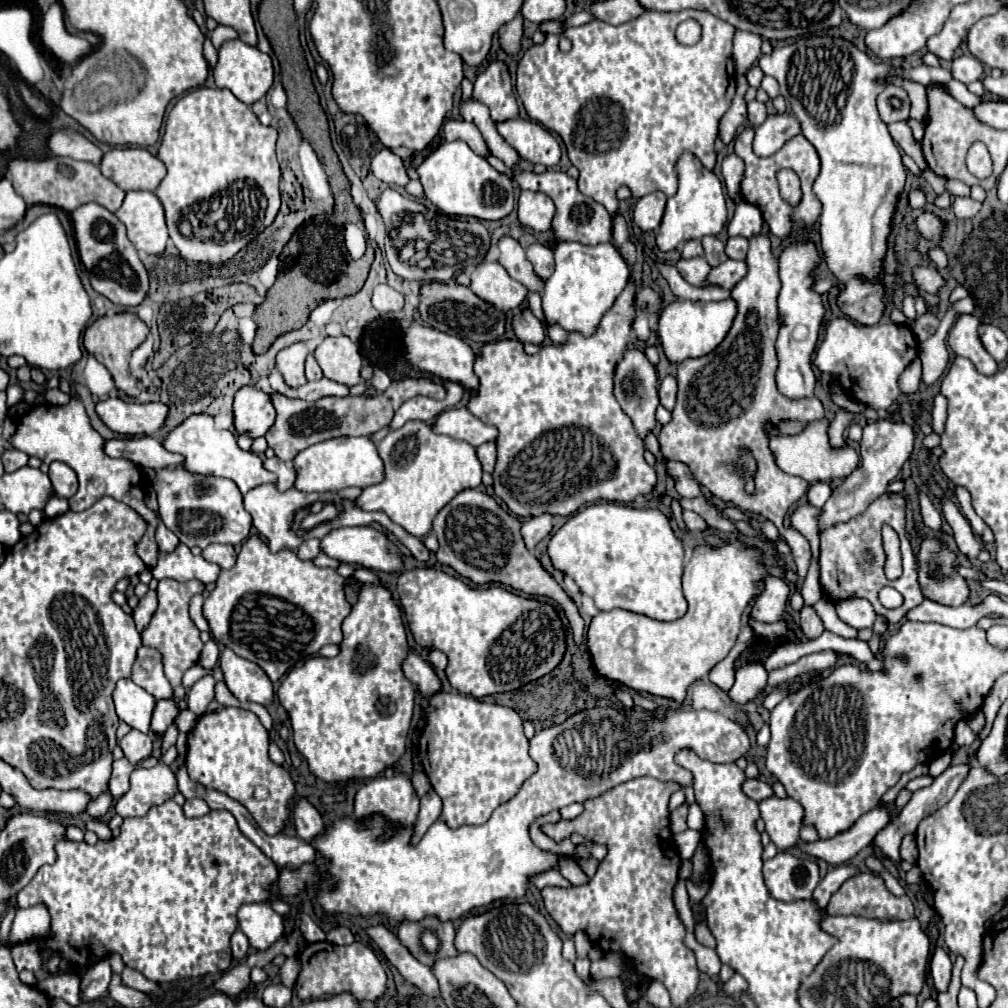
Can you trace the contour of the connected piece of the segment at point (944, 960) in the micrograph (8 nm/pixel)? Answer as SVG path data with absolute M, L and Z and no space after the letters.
M936 946L930 956L930 976L932 976L938 992L946 990L946 986L950 982L950 970L952 970L950 956L940 946Z

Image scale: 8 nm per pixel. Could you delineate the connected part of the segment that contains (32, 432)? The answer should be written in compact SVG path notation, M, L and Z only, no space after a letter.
M70 400L66 406L52 406L52 404L34 404L18 422L16 432L10 436L10 444L28 456L36 456L42 462L54 462L60 460L68 464L78 474L78 492L68 500L70 510L82 512L88 506L92 506L102 496L110 496L114 500L120 500L122 504L128 504L144 522L146 532L136 544L136 554L144 560L144 564L150 568L156 564L158 558L158 546L154 542L154 530L158 524L158 518L152 510L148 510L142 502L144 490L146 490L146 478L140 466L132 464L124 458L110 458L102 452L104 438L90 426L90 420L84 412L84 406L80 400Z

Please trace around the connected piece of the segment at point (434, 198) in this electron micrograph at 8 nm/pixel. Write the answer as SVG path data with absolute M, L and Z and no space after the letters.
M462 140L442 142L420 166L418 176L426 198L441 214L458 217L471 216L478 220L502 220L514 210L512 178L498 172L486 158L472 152Z

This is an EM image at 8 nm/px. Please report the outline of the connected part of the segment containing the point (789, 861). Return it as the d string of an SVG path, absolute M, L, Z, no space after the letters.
M778 852L774 858L764 860L764 884L776 900L808 900L818 880L818 866L812 858L796 858L788 852Z

